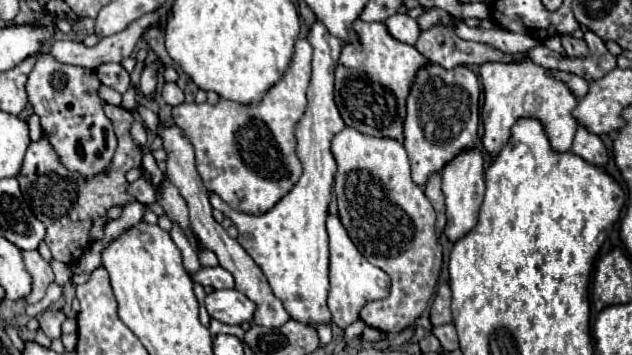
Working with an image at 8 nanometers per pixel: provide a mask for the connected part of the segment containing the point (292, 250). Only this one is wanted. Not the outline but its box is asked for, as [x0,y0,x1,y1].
[208,21,344,325]

